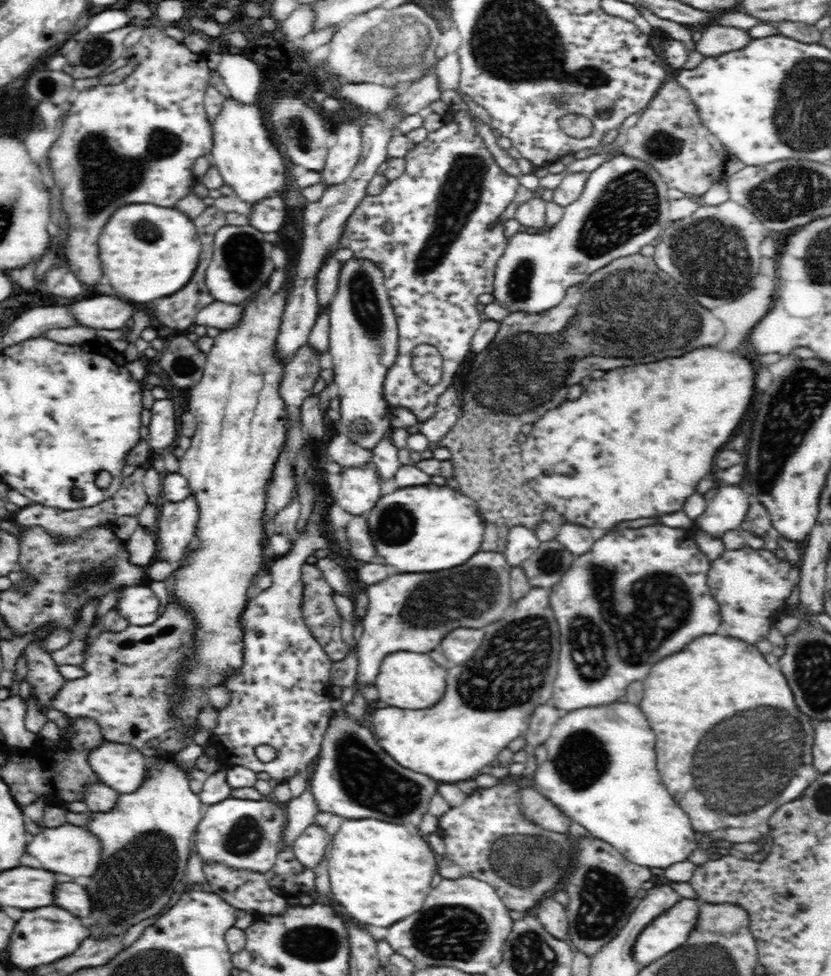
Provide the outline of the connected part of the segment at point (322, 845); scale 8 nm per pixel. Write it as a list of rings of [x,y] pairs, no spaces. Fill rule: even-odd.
[[[312,823],[294,840],[292,847],[296,859],[302,865],[314,869],[323,860],[324,852],[330,844],[330,835],[324,826]]]

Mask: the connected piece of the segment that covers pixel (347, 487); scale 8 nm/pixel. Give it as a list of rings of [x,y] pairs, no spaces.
[[[370,464],[365,467],[344,468],[340,487],[333,500],[342,510],[353,515],[368,514],[380,498],[380,479]]]

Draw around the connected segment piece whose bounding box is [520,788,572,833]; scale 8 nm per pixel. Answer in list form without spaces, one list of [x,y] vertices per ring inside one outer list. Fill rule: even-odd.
[[[524,788],[520,792],[520,803],[524,804],[522,812],[528,816],[526,820],[533,820],[538,827],[543,827],[546,831],[567,833],[572,820],[542,796],[538,789],[534,792],[530,788]]]

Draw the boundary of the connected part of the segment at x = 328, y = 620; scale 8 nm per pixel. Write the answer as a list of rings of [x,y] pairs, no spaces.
[[[306,563],[302,565],[302,582],[303,582],[303,601],[301,611],[303,622],[310,629],[317,641],[322,645],[324,652],[332,661],[342,660],[348,652],[349,645],[342,639],[340,633],[340,615],[334,603],[333,588],[323,577],[322,571],[316,564]]]

